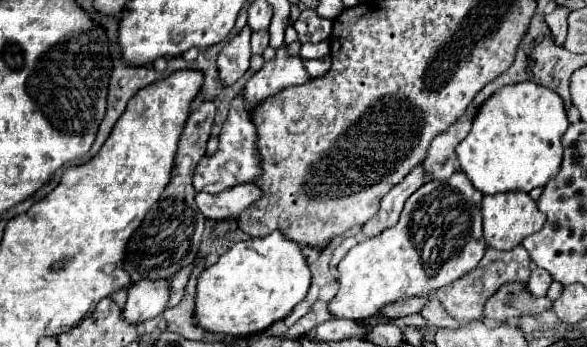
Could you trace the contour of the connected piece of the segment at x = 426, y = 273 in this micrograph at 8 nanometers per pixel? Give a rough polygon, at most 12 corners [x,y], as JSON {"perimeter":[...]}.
{"perimeter":[[463,172],[413,192],[339,262],[337,318],[459,280],[483,258]]}

